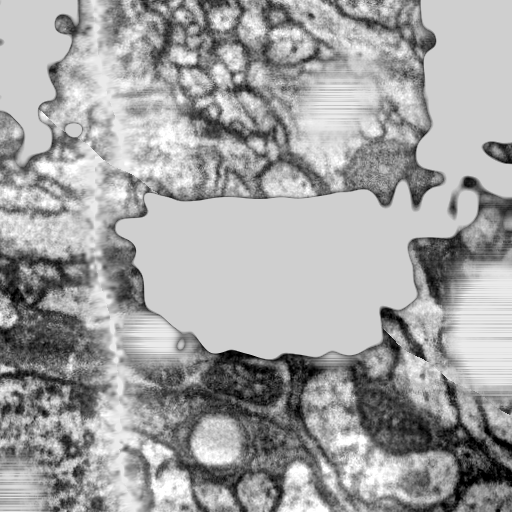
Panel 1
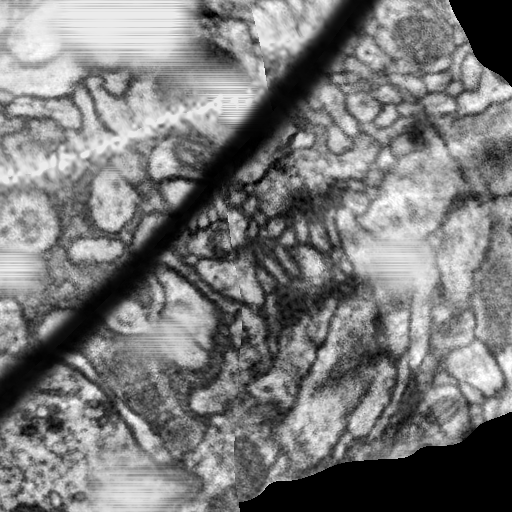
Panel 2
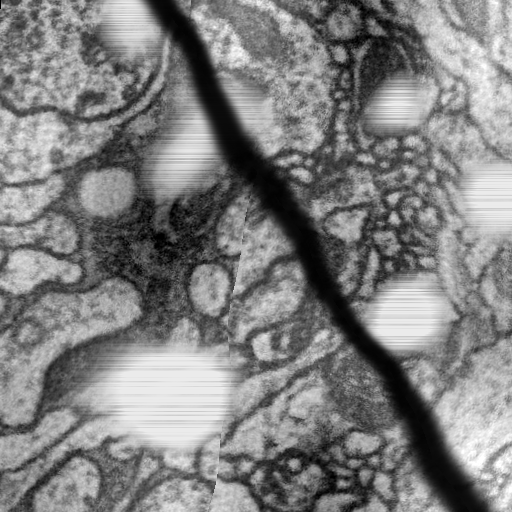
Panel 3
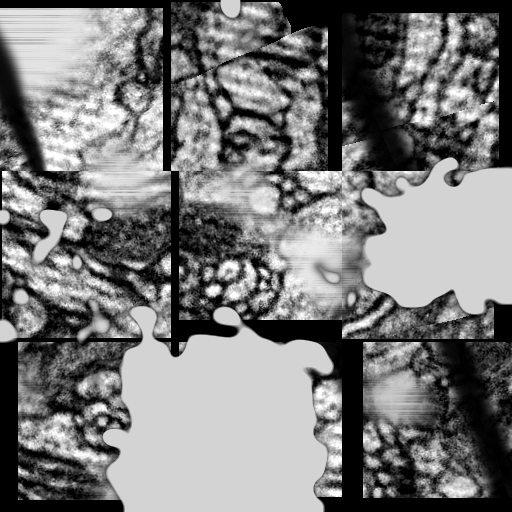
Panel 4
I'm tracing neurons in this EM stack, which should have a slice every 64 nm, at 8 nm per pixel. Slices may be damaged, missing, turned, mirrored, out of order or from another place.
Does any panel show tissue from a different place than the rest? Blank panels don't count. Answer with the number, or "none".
none

